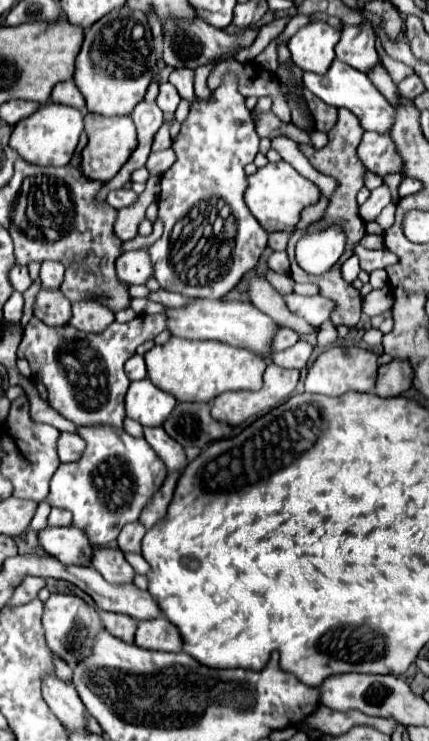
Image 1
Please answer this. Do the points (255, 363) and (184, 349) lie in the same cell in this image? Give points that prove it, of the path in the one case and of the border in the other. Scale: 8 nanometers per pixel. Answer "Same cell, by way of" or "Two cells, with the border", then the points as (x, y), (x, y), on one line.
Same cell, by way of (218, 360)

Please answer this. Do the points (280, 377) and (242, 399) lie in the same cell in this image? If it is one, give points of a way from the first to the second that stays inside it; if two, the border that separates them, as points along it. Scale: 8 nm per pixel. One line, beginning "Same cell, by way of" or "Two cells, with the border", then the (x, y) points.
Same cell, by way of (273, 388)

